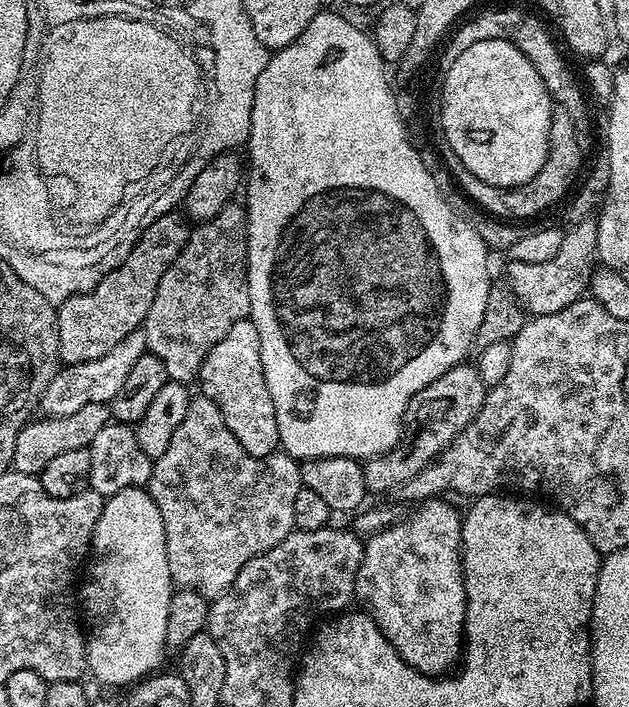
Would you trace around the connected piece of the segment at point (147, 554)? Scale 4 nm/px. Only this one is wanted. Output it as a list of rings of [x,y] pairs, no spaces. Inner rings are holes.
[[[147,487],[127,488],[126,490],[118,490],[118,494],[107,497],[104,502],[104,509],[98,518],[98,522],[94,526],[94,534],[92,535],[92,546],[90,549],[92,560],[87,565],[86,571],[82,576],[82,583],[78,588],[78,596],[82,601],[82,612],[88,615],[88,624],[86,620],[86,655],[88,658],[87,671],[93,672],[98,679],[104,684],[128,684],[135,685],[137,682],[145,679],[149,674],[155,673],[156,668],[160,664],[160,659],[166,653],[166,617],[170,615],[170,598],[174,591],[172,575],[170,574],[170,562],[166,554],[166,530],[162,526],[162,514],[158,510],[158,506],[154,506],[154,498],[148,493]]]

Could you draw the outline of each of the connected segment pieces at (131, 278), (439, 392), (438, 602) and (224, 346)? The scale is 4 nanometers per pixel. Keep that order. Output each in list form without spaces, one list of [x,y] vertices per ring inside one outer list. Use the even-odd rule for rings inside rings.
[[[179,211],[167,212],[138,233],[130,254],[126,254],[117,268],[104,273],[98,286],[59,305],[56,313],[58,346],[60,360],[65,365],[94,362],[94,358],[110,354],[126,334],[141,331],[146,314],[158,294],[158,282],[162,282],[162,274],[170,270],[174,258],[182,254],[189,231],[189,221]]]
[[[461,362],[454,365],[442,378],[430,382],[406,406],[404,415],[404,430],[400,434],[400,442],[381,456],[373,456],[371,460],[363,461],[364,477],[369,493],[388,492],[395,493],[398,486],[410,482],[418,470],[430,466],[433,460],[454,442],[454,438],[468,423],[482,410],[486,385],[478,374],[475,363]]]
[[[444,498],[435,500],[425,500],[412,512],[408,517],[397,519],[395,524],[391,524],[389,528],[384,528],[381,532],[375,532],[372,536],[364,540],[364,557],[362,558],[362,566],[358,566],[358,574],[356,575],[356,594],[355,599],[361,600],[363,611],[375,620],[376,625],[382,630],[382,634],[390,642],[390,646],[394,646],[396,653],[408,663],[411,668],[418,670],[427,676],[437,678],[443,677],[445,674],[451,673],[453,669],[461,663],[462,653],[464,651],[464,611],[466,610],[466,594],[464,593],[464,571],[460,569],[460,526],[462,523],[461,513],[455,512],[448,505],[449,501]]]
[[[251,318],[230,326],[226,335],[208,351],[200,367],[199,384],[199,391],[216,403],[226,426],[230,426],[230,434],[234,434],[234,438],[242,442],[242,450],[246,450],[246,454],[268,456],[280,448],[278,418],[274,414],[274,398],[270,398],[270,390],[266,386],[266,374],[260,357],[260,339]]]

